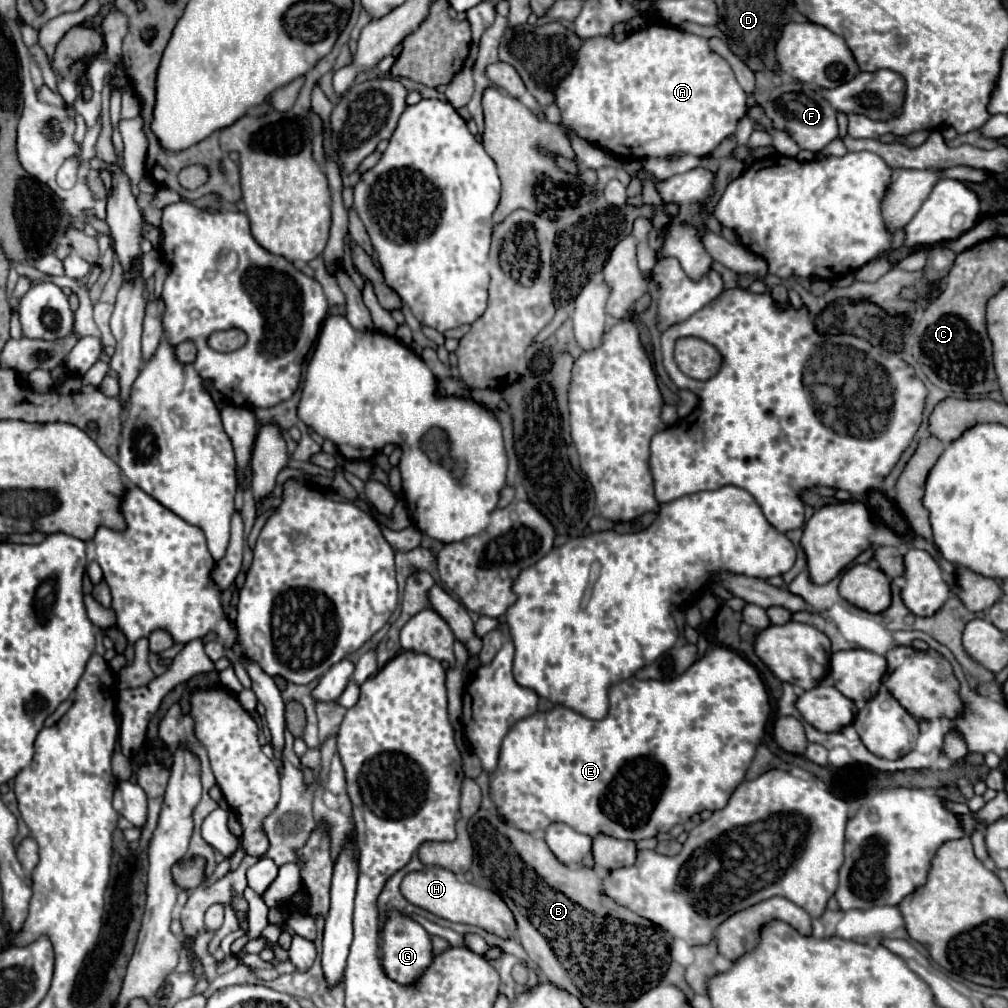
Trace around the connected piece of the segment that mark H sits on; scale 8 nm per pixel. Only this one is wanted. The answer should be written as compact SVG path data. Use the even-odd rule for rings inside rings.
M426 867L422 871L408 873L400 885L402 895L412 903L418 905L438 917L444 917L454 923L466 923L466 925L476 925L486 929L488 933L502 937L502 939L516 939L516 925L514 925L514 915L510 913L510 907L490 889L482 889L474 883L460 881L454 873L442 867Z

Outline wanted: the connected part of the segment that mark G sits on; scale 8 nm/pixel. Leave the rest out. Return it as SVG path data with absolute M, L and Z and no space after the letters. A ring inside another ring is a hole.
M390 911L384 927L384 973L400 985L414 985L430 967L432 957L432 941L424 927L410 917L402 917L398 911Z

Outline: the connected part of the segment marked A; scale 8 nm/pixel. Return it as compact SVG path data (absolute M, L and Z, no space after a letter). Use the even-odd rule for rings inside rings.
M654 23L654 25L648 25L644 29L632 31L622 43L616 43L610 37L586 39L584 45L580 47L580 51L578 51L578 59L576 59L576 65L572 67L572 73L568 77L564 77L558 85L558 89L556 89L556 103L562 111L562 129L564 131L570 129L570 131L578 133L582 139L586 139L586 141L590 141L590 143L594 143L602 149L608 149L618 159L620 159L620 155L624 159L642 159L642 157L670 157L674 153L690 153L690 155L696 155L696 157L706 157L706 155L710 155L712 149L718 147L718 143L722 139L726 139L728 135L732 135L736 131L738 121L746 115L746 93L738 85L738 81L734 77L734 71L728 65L728 61L722 59L718 53L714 53L708 47L708 39L686 33L686 31L670 27L670 25L660 25L660 23Z

